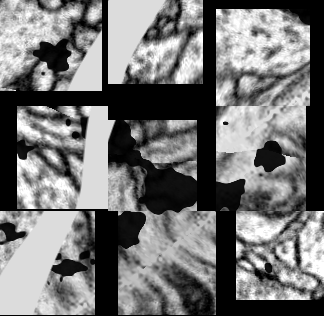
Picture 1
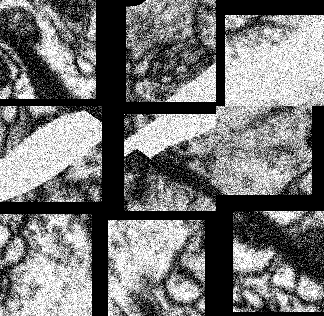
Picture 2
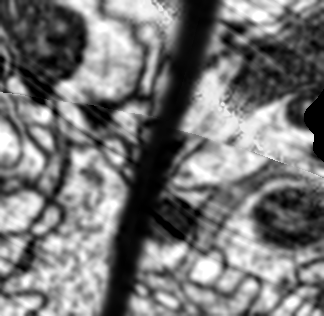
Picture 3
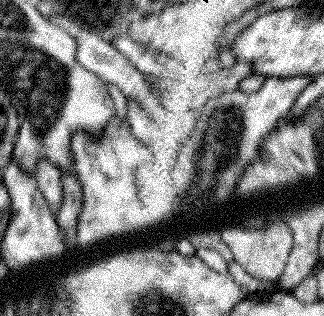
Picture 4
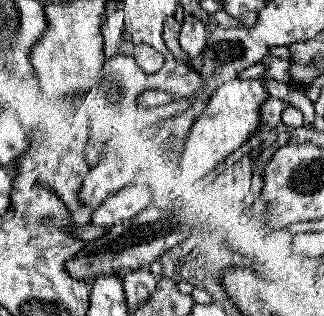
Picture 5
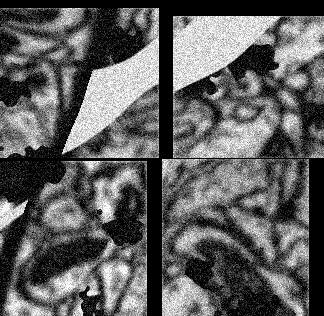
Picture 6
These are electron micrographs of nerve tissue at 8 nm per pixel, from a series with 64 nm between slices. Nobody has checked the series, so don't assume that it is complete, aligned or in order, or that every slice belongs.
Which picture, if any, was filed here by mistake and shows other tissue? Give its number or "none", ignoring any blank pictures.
none

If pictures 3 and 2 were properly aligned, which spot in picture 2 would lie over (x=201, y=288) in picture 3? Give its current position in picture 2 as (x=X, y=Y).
(x=282, y=287)

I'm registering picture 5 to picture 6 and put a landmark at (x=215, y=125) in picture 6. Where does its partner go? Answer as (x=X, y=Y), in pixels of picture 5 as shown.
(x=208, y=94)

